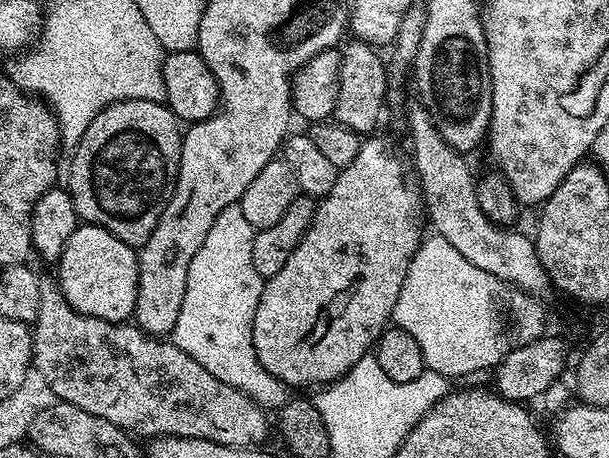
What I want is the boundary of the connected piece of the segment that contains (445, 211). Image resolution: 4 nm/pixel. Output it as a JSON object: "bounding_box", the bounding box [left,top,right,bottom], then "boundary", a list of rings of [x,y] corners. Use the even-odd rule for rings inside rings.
{"bounding_box":[409,101,551,297],"boundary":[[[413,101],[409,107],[409,143],[413,146],[411,167],[421,188],[428,222],[433,222],[432,230],[447,237],[447,241],[451,241],[451,245],[455,245],[455,249],[459,249],[459,253],[471,261],[471,265],[479,265],[479,269],[491,273],[502,284],[514,283],[518,292],[545,297],[551,291],[551,284],[549,274],[537,256],[536,242],[518,229],[491,222],[487,213],[479,209],[475,174],[465,160],[468,158],[443,141],[443,133],[435,129],[431,113],[427,113],[419,101]]]}

